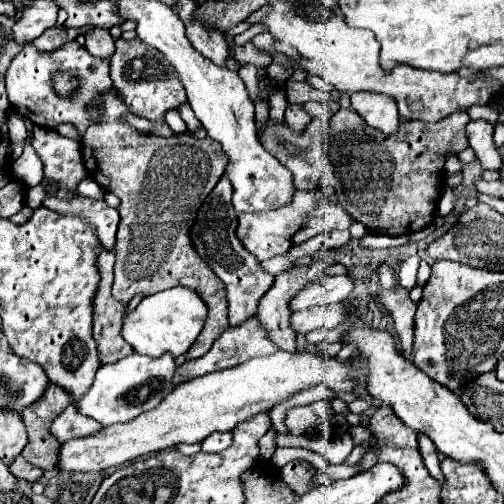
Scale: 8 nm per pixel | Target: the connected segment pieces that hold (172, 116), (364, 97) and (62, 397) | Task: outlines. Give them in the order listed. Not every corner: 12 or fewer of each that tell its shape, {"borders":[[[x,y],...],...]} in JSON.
{"borders":[[[178,110],[167,111],[165,122],[175,133],[184,133],[187,126]],[[354,93],[352,107],[374,129],[398,131],[396,101]],[[48,383],[44,399],[22,411],[26,461],[56,467],[60,441],[48,427],[72,401]]]}

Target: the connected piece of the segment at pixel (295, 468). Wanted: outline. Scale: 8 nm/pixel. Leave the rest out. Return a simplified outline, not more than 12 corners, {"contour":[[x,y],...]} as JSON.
{"contour":[[310,463],[284,465],[282,481],[300,497],[312,489]]}

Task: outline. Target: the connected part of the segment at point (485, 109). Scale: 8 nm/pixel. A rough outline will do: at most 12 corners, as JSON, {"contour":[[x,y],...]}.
{"contour":[[488,105],[467,109],[471,120],[484,119],[496,124],[499,111]]}

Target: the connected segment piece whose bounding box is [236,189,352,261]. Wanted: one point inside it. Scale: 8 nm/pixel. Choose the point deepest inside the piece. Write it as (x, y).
(271, 233)

